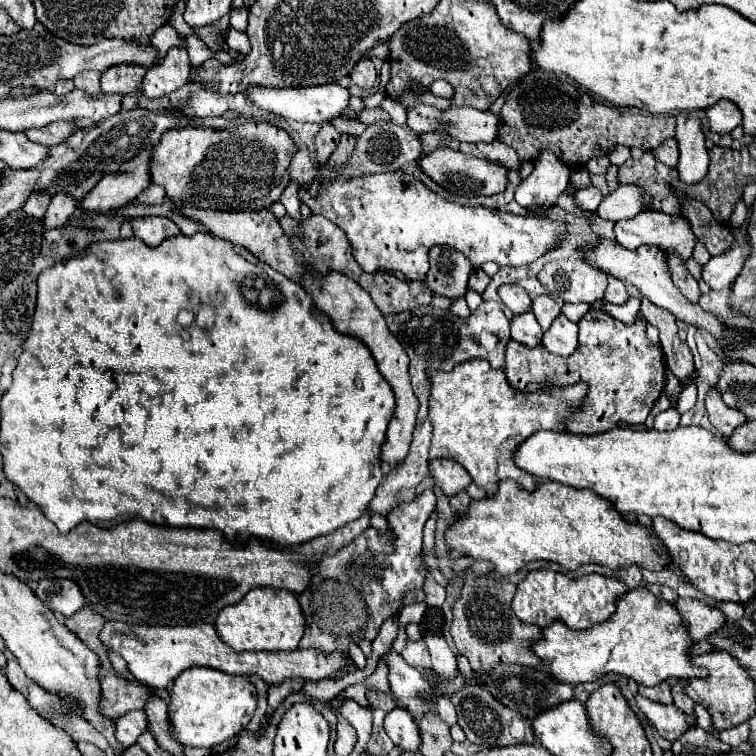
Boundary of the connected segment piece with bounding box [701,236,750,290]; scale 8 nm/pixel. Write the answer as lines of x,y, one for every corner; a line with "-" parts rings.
745,236
743,242
733,246
721,256
713,256
705,266
701,266
701,280
705,280
713,290
721,290
735,282
745,260
749,258
750,242

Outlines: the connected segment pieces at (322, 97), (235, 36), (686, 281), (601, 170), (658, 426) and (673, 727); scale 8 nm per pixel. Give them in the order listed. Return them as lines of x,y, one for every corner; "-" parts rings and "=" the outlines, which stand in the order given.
323,84
323,86
309,86
309,88
247,88
245,98
255,104
257,108
275,114
279,118
297,120
297,122
325,122
341,114
347,108
349,92
339,84
=
229,28
227,46
229,46
229,50
239,52
241,56
247,56
247,54
249,54
249,48
251,48
247,34
245,34
245,32
237,32
237,30
233,30
233,28
=
667,254
667,264
669,264
669,270
671,270
673,284
681,290
681,294
683,294
689,302
699,302
699,298
701,298
699,284
697,284
697,280
685,270
683,260
679,260
677,256
=
599,156
599,158
593,158
589,162
585,162
585,170
587,172
595,172
595,174
605,174
609,166
609,158
607,156
=
669,408
655,418
655,430
675,430
679,428
679,418
681,414
675,408
=
637,694
635,700
637,700
639,710
655,724
657,732
669,742
677,740
695,722
695,716
683,714
675,704
659,704
641,694

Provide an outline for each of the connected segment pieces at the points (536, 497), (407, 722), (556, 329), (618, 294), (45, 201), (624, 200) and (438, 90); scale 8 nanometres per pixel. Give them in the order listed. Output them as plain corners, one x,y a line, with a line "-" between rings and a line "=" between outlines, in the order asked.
503,480
495,494
469,502
467,514
459,514
457,520
445,530
445,544
449,550
459,550
463,556
473,560
491,562
499,576
515,574
531,560
551,560
567,570
575,570
587,562
599,562
611,570
627,568
631,564
659,570
669,558
657,536
649,536
649,532
637,522
629,524
613,506
607,504
605,498
597,496
593,490
573,490
571,486
559,482
539,482
533,492
527,492
513,480
=
395,706
385,716
385,732
395,742
395,746
401,746
403,750
417,750
421,744
417,724
409,716
409,712
401,706
=
563,314
555,318
551,328
543,334
543,346
557,356
569,356
577,348
577,324
569,322
=
609,276
609,286
605,290
605,300
611,304
625,304
627,302
627,290
625,284
613,276
=
33,192
33,196
29,196
29,200
25,202
23,210
31,216
37,216
37,218
43,218
45,216
45,210
49,206
49,200
51,196
43,196
43,192
=
619,186
613,194
603,198
603,202
597,208
599,218
603,220
621,220
621,218
631,218
639,212
645,210
649,198
645,192
637,186
=
437,80
431,86
431,92
439,97
451,98
453,87
445,80

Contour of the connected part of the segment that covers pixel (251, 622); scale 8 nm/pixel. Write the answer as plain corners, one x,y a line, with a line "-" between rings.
257,586
251,588
237,604
225,606
215,620
217,636
233,646
235,652
245,650
297,650
305,630
305,618
301,614
297,596
289,590

